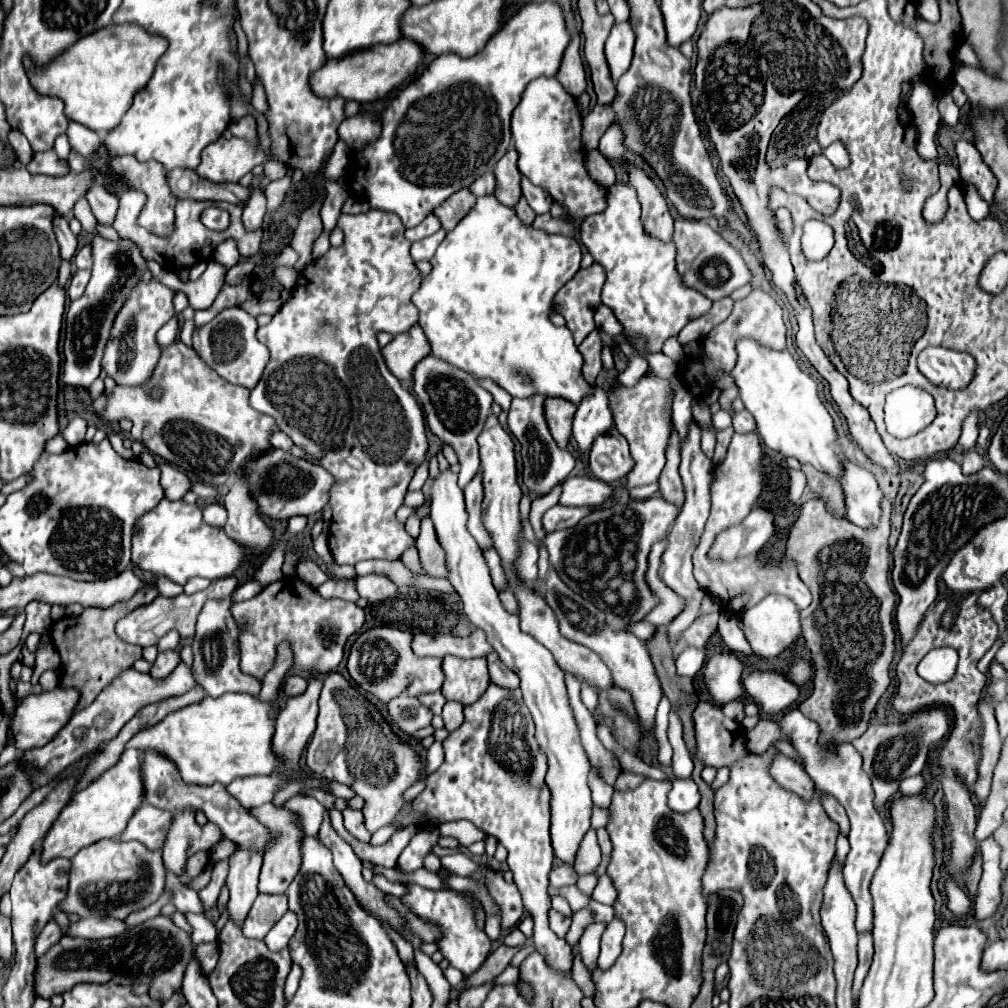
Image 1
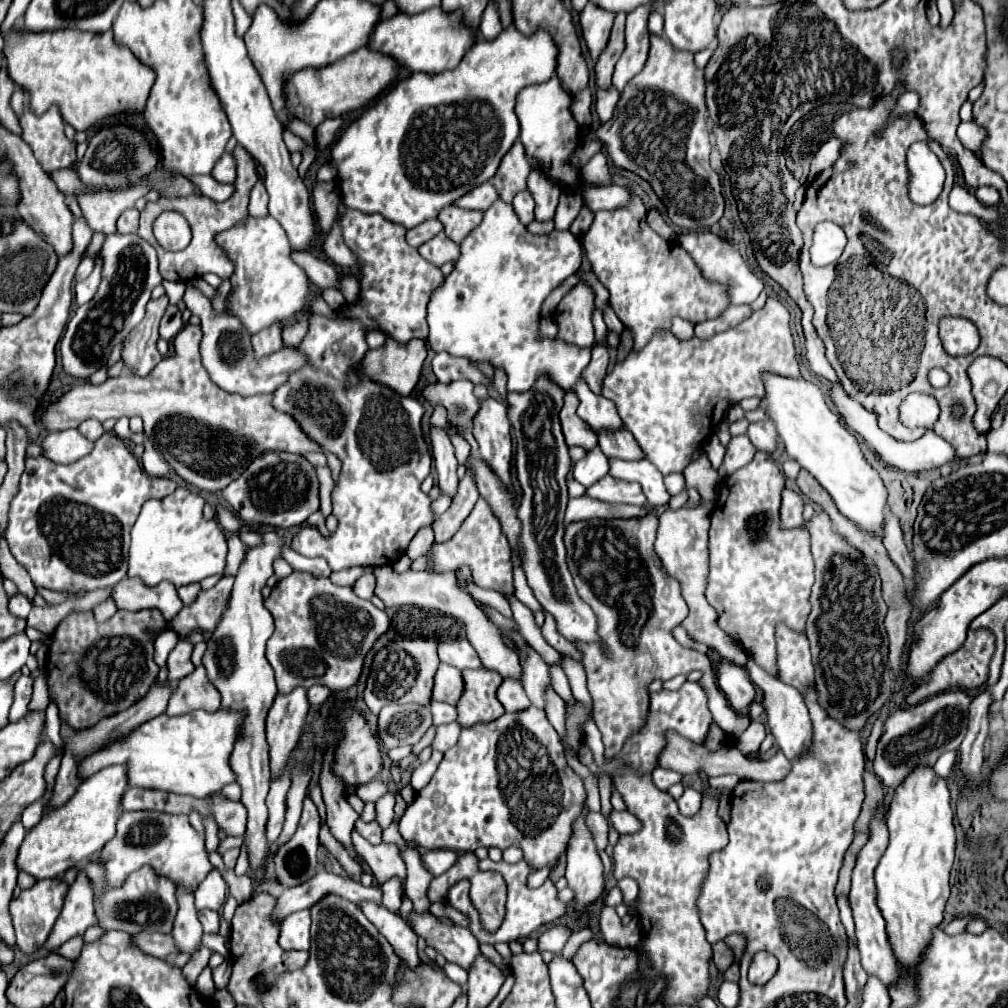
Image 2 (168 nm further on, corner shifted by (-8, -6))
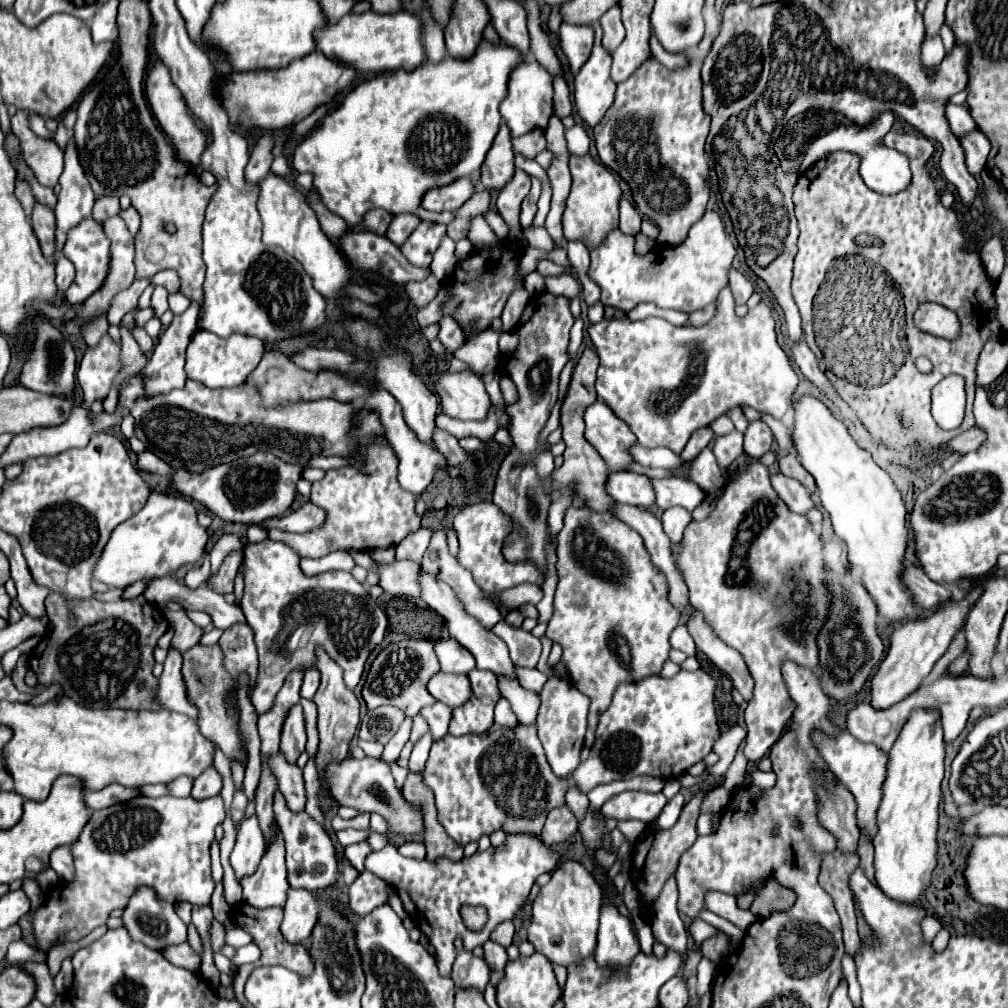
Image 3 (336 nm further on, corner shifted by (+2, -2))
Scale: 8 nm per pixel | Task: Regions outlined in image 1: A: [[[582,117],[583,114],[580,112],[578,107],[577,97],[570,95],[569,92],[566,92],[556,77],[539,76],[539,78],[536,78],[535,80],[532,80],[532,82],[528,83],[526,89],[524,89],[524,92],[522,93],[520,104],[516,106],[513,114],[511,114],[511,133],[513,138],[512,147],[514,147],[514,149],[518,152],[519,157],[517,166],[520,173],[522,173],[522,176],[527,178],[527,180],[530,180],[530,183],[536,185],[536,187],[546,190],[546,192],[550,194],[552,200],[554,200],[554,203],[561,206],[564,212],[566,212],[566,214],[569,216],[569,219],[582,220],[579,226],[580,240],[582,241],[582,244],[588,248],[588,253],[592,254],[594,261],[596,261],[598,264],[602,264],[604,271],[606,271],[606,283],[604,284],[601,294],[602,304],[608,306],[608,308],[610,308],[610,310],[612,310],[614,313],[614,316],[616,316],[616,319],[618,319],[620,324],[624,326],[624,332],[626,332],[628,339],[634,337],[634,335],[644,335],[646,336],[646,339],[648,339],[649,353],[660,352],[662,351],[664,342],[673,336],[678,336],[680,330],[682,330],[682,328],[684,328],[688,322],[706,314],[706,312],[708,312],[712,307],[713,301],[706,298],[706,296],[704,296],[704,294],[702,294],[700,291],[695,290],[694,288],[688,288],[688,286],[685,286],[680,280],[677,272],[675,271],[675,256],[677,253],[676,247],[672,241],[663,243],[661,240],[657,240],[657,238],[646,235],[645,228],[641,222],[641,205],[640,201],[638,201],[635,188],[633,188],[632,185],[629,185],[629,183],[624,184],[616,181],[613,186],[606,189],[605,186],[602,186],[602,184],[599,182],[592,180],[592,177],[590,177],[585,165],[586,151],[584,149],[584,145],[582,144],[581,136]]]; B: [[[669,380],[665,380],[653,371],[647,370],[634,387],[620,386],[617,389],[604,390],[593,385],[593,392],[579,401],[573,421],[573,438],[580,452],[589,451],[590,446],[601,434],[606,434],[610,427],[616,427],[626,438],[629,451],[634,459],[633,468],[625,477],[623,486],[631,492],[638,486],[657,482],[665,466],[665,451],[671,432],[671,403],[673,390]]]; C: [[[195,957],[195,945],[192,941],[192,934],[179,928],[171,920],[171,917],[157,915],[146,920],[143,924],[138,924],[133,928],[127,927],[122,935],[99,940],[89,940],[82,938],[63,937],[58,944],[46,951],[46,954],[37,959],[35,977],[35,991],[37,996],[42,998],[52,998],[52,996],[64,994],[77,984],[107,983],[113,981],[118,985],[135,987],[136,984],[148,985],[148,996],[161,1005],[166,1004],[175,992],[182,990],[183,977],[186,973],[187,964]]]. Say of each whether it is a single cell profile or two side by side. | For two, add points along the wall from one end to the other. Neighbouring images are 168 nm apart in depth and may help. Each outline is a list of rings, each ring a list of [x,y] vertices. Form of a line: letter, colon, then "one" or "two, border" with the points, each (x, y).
A: two, border (608, 189), (606, 207), (597, 213), (587, 215), (582, 220)
B: two, border (607, 391), (609, 408), (612, 412), (612, 423), (614, 425)
C: one

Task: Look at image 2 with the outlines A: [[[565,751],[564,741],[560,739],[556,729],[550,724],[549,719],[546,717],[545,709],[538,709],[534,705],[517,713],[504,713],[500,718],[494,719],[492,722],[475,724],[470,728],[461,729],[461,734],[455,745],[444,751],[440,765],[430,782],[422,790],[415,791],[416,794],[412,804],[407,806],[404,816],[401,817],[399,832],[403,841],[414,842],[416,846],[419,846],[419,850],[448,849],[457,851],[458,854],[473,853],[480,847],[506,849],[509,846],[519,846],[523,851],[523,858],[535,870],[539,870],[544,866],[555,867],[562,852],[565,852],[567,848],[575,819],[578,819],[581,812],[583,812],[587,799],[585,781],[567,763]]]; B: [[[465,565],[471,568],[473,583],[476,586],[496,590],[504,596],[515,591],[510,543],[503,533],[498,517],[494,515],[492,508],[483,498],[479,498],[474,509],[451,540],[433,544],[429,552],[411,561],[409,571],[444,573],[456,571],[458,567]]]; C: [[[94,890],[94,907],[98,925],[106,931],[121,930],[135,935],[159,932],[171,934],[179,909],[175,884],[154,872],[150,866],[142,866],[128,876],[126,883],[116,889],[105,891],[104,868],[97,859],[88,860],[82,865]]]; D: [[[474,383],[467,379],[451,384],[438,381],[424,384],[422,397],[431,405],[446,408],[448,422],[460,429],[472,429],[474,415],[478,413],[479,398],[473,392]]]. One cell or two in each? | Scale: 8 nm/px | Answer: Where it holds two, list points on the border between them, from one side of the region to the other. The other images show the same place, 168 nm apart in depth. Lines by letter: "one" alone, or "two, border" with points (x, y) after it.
A: one
B: one
C: one
D: one

